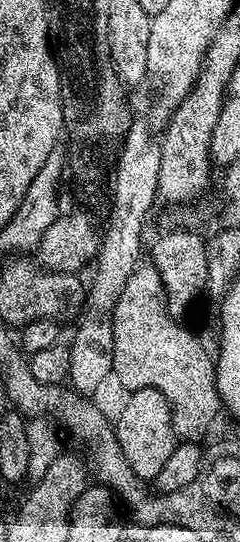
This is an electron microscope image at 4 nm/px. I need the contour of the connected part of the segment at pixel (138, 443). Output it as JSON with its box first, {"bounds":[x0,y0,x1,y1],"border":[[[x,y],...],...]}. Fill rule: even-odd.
{"bounds":[115,388,178,480],"border":[[[154,388],[133,390],[127,395],[124,407],[120,410],[120,419],[115,419],[116,439],[126,456],[126,464],[141,480],[154,480],[158,472],[166,465],[170,452],[174,452],[178,441],[172,423],[172,409],[160,392]]]}

